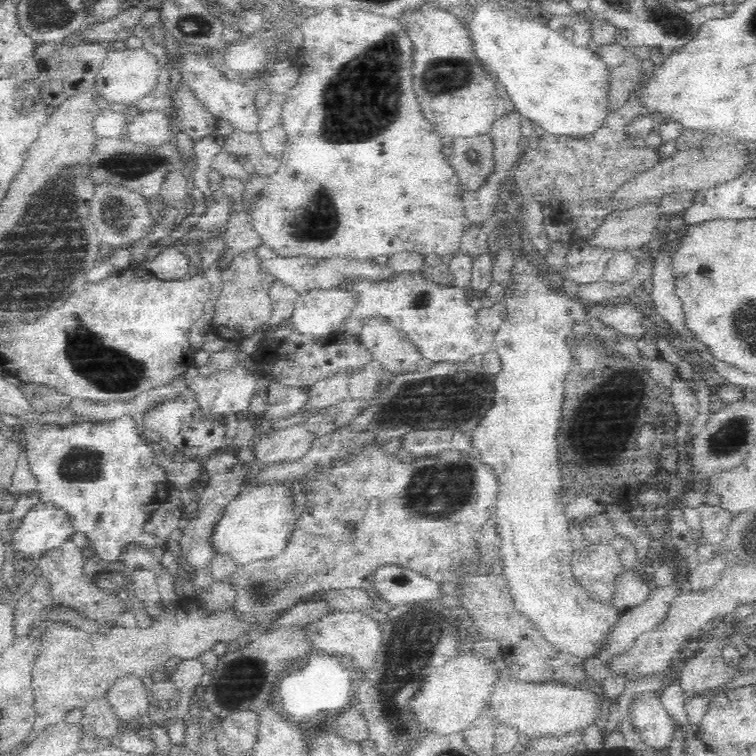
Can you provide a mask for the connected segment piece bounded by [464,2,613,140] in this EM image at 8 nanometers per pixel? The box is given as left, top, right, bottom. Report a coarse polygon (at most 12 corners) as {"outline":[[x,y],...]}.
{"outline":[[482,2],[464,17],[515,109],[591,139],[613,67]]}

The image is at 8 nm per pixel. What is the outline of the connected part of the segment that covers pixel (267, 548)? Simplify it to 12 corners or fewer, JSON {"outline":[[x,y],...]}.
{"outline":[[286,482],[244,483],[212,538],[237,564],[281,554],[298,526]]}

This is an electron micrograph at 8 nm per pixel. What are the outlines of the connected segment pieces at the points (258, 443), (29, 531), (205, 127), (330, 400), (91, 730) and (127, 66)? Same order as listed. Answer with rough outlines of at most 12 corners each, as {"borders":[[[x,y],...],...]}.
{"borders":[[[305,423],[259,435],[264,466],[305,457],[318,437]],[[54,502],[15,528],[18,555],[40,558],[70,541],[76,523]],[[184,83],[171,96],[194,141],[215,130],[212,113]],[[340,368],[309,387],[313,412],[350,399],[354,368]],[[106,694],[86,702],[86,734],[110,738],[122,723]],[[109,47],[94,89],[132,105],[158,83],[162,66],[144,48]]]}

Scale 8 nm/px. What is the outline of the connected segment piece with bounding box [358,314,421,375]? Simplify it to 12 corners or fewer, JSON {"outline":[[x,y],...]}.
{"outline":[[364,316],[358,340],[396,375],[414,370],[418,349],[391,318]]}

